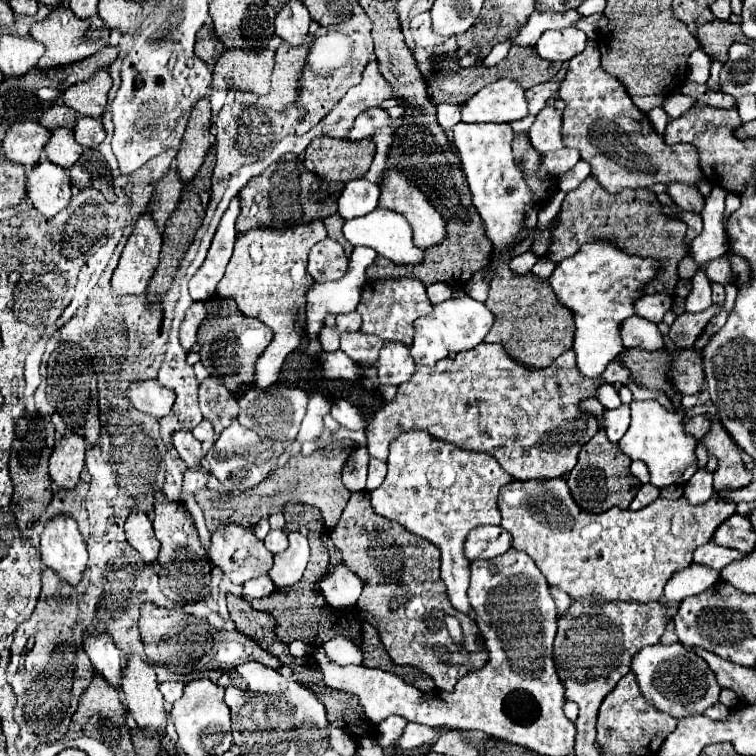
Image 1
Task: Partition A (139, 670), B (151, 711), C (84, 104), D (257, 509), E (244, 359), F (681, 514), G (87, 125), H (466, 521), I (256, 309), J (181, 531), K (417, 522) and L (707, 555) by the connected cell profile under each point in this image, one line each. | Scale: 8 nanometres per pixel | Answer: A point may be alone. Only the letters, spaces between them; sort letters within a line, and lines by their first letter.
A B
C
D
E
F
G
H K
I
J
L

